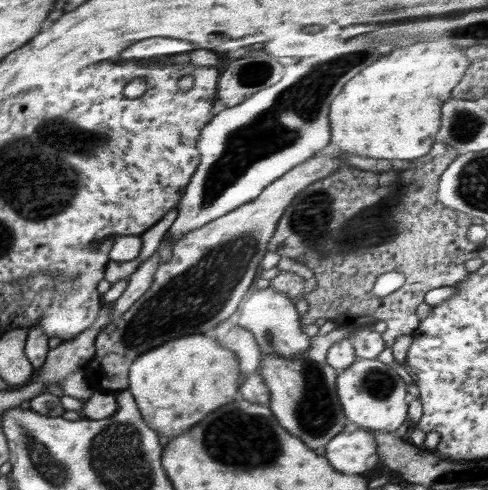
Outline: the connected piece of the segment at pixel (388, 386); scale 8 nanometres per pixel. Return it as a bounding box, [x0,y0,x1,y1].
[336,358,408,433]

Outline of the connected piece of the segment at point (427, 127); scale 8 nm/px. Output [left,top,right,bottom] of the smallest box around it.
[330,42,470,160]

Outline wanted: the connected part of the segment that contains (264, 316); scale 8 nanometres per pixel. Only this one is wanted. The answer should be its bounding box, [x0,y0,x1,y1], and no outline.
[234,286,311,358]

